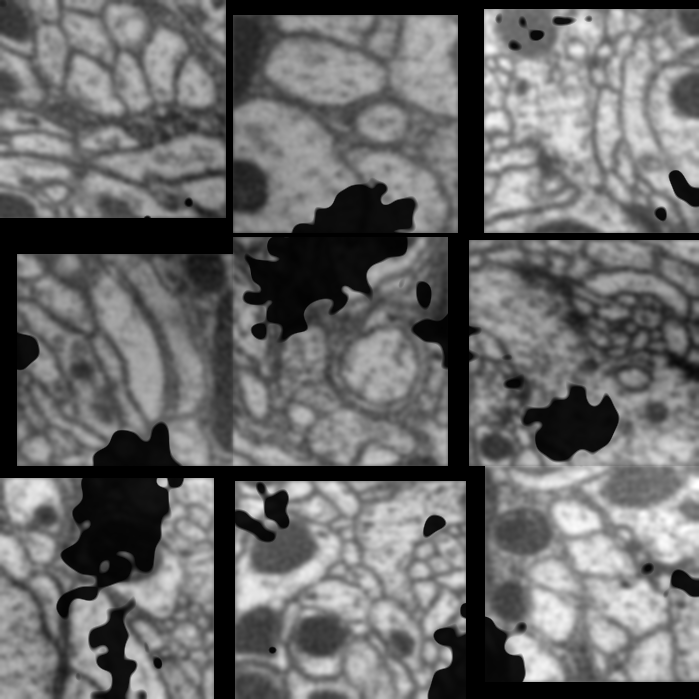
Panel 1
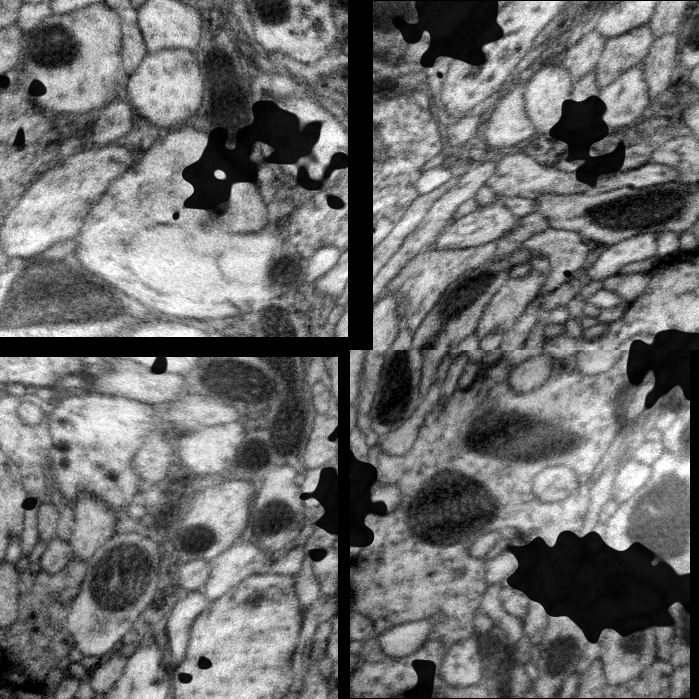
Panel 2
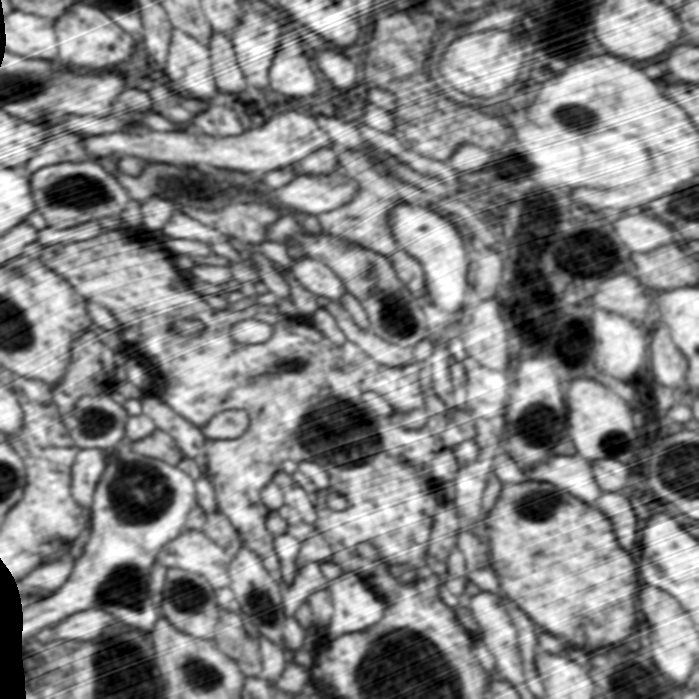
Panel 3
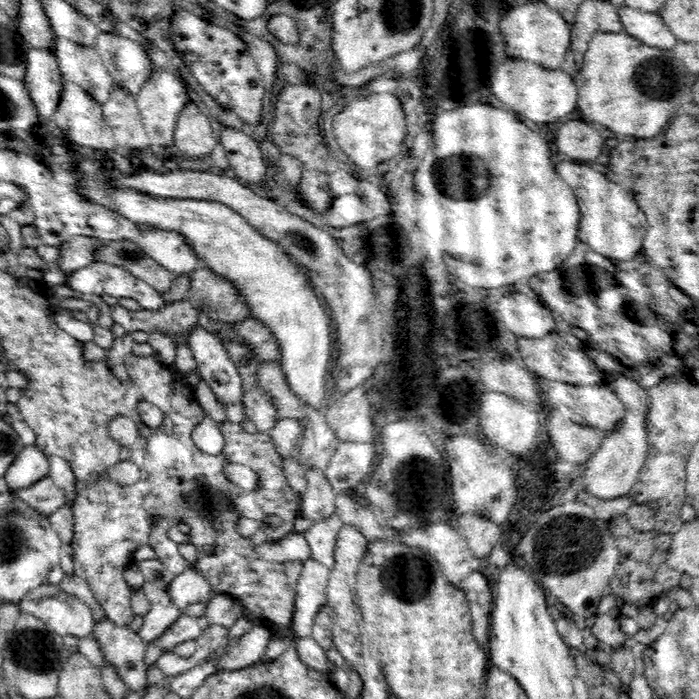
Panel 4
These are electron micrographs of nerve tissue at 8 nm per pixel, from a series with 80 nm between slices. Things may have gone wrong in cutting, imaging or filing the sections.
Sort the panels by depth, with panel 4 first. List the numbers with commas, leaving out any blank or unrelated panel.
4, 1, 3, 2

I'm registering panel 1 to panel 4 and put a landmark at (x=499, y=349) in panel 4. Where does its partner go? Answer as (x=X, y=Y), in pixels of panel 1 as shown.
(x=551, y=549)

